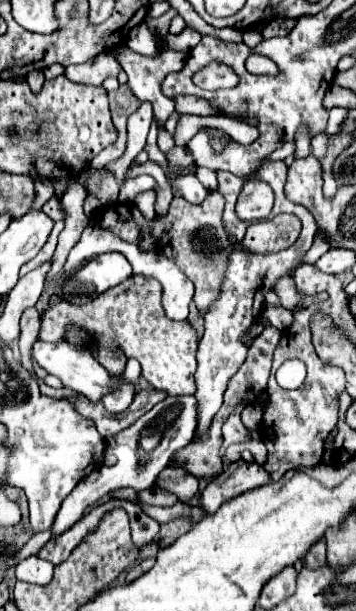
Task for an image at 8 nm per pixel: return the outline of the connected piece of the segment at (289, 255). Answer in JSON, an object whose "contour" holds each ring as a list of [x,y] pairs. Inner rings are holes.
{"contour":[[[272,161],[264,163],[258,177],[262,177],[262,181],[270,183],[270,187],[276,191],[276,203],[274,203],[274,209],[272,213],[294,213],[300,221],[302,221],[302,233],[296,241],[296,245],[288,247],[288,249],[282,249],[282,251],[276,251],[276,253],[270,253],[270,255],[260,255],[260,253],[254,253],[254,251],[248,251],[244,247],[240,247],[240,235],[244,235],[246,231],[246,223],[240,221],[236,217],[236,197],[242,189],[242,179],[234,177],[232,173],[228,171],[216,171],[218,175],[218,193],[222,193],[226,205],[224,205],[224,217],[222,217],[222,223],[224,223],[224,229],[226,229],[226,235],[230,237],[230,243],[232,243],[232,253],[230,253],[230,259],[228,259],[228,267],[224,271],[224,277],[222,277],[222,285],[220,285],[220,293],[216,297],[216,301],[210,305],[210,311],[206,313],[206,331],[204,331],[204,337],[200,339],[200,347],[198,347],[198,371],[196,371],[196,399],[198,399],[198,429],[196,433],[202,433],[210,427],[210,421],[212,417],[216,415],[216,411],[220,409],[222,405],[222,395],[226,391],[226,385],[230,381],[230,377],[240,369],[240,365],[244,363],[246,359],[246,353],[248,349],[240,343],[240,337],[246,333],[246,329],[250,329],[250,325],[258,319],[258,315],[262,313],[264,309],[264,293],[274,289],[274,283],[284,277],[284,275],[292,275],[300,257],[310,249],[312,241],[314,241],[314,235],[316,235],[316,221],[314,217],[302,207],[302,205],[296,205],[292,201],[286,199],[284,195],[284,183],[286,183],[286,165],[272,165]],[[268,275],[268,287],[262,287],[262,281],[264,277]]]}

